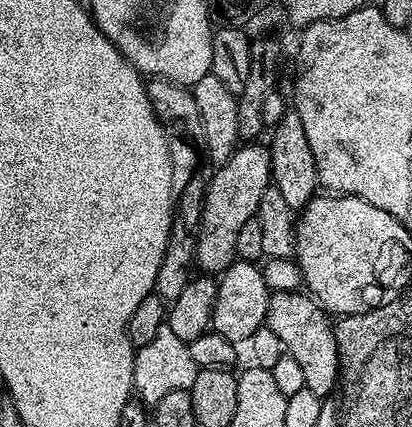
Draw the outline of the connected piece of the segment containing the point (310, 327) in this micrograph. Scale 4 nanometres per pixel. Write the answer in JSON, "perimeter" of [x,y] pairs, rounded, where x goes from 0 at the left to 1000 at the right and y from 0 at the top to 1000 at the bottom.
{"perimeter":[[[682,677],[660,684],[648,721],[646,768],[672,785],[672,794],[684,803],[689,820],[721,841],[721,852],[731,857],[731,869],[740,876],[740,911],[760,916],[760,925],[794,934],[803,918],[816,918],[828,892],[828,867],[823,862],[823,815],[813,792],[813,766],[806,745],[794,726],[782,724],[762,696],[735,681],[709,681]]]}

